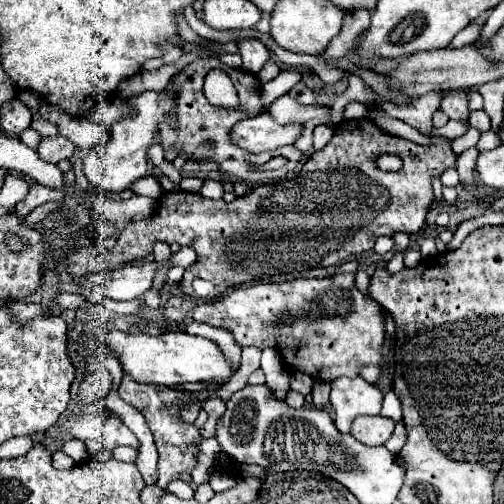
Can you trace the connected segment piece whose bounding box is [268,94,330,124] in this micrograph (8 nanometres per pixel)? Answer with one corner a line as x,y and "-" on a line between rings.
284,94
272,102
272,106
268,108
268,114
272,114
272,118
278,124
292,124
292,122
306,122
310,118
326,118
330,114
330,108
302,106
294,98

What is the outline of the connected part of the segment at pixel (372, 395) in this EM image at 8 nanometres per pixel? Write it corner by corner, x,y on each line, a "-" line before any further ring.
338,378
336,382
332,382
330,402
336,412
334,426
342,434
346,434
356,416
380,414
382,392
376,386
364,382
362,378

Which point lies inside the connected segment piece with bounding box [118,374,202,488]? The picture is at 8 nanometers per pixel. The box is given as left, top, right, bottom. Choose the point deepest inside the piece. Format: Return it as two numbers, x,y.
177,442

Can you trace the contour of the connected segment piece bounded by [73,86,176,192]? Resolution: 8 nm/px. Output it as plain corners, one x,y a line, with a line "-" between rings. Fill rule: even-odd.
172,86
132,96
132,98
128,98
128,106
134,108
132,116
126,116
126,118
118,120
110,128
102,126
108,132
108,140
104,144
97,144
89,149
83,149
75,145
73,156
82,159
82,168
84,163
86,178
94,186
98,186
102,190
108,190
108,192
122,192
132,182
144,178
146,172
148,172
146,150
152,146
152,140
158,134
160,124
166,122
170,128
176,128
176,118
172,116
172,110
174,110
174,88

